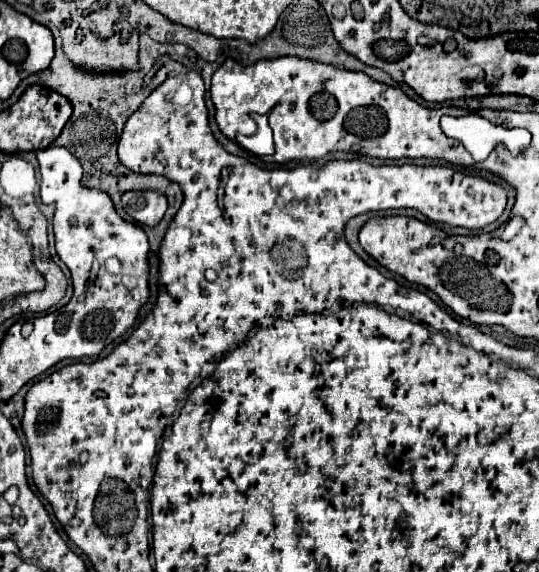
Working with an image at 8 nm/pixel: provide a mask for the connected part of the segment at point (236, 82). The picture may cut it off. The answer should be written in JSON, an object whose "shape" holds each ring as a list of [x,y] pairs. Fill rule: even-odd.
{"shape":[[[280,56],[274,60],[260,60],[252,66],[242,66],[232,58],[228,58],[212,76],[210,96],[216,106],[218,128],[228,140],[236,138],[236,134],[250,136],[256,130],[250,112],[270,112],[268,120],[274,132],[274,150],[278,152],[270,156],[270,162],[290,162],[290,160],[312,162],[334,150],[354,152],[356,148],[358,154],[372,156],[372,158],[440,158],[458,166],[472,164],[472,158],[466,152],[466,148],[460,142],[444,136],[440,128],[440,116],[454,114],[454,108],[426,108],[410,100],[398,86],[376,82],[364,72],[352,72],[334,64],[324,64],[324,62],[314,62],[314,60],[294,58],[294,56]]]}

